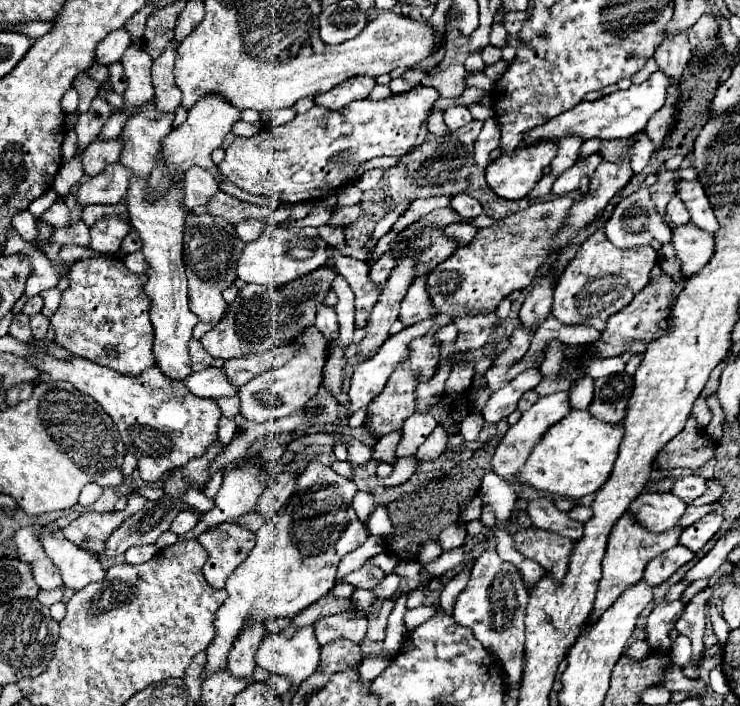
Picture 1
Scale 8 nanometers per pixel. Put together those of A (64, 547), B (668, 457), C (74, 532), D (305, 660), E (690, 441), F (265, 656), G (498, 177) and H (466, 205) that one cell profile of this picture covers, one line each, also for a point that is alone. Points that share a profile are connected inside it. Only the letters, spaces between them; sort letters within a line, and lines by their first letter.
A
B E
C
D F
G
H

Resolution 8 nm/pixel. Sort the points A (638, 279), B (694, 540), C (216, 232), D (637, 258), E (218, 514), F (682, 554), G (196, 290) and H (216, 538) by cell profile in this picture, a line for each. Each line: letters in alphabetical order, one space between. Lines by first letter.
A D
B
C G
E
F
H

